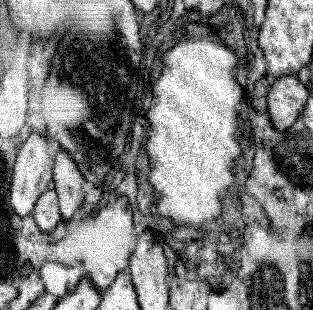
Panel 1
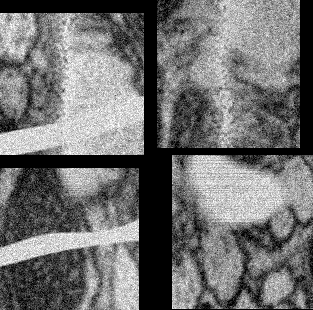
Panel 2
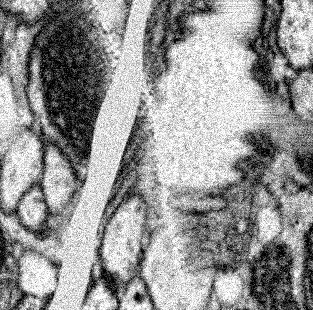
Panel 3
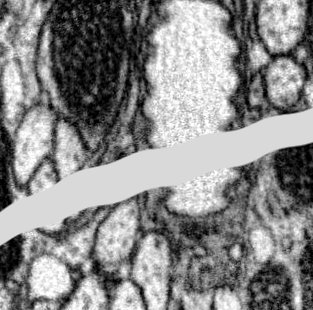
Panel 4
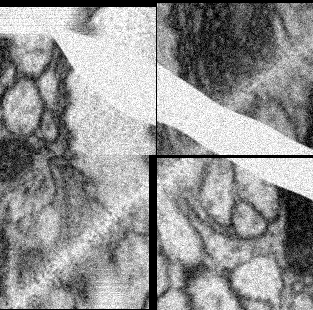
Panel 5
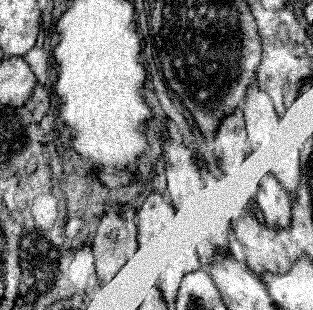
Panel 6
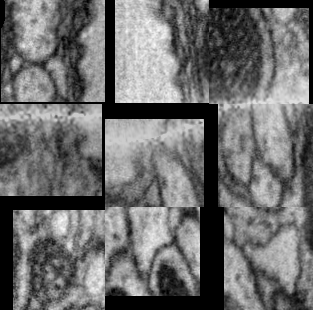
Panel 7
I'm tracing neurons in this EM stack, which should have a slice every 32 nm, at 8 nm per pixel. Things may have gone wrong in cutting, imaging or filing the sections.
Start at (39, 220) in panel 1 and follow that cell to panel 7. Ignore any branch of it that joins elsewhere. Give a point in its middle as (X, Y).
(266, 193)

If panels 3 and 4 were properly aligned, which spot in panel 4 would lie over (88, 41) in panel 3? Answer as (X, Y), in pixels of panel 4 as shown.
(89, 8)

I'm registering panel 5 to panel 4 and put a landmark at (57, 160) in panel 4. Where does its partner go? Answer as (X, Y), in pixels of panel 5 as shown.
(231, 207)

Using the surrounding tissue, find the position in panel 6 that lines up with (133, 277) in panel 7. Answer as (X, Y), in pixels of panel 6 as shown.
(160, 300)

